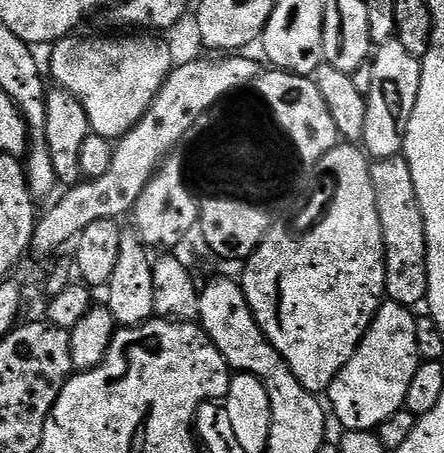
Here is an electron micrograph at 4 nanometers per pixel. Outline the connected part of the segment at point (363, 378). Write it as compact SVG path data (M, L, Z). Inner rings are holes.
M383 303L356 354L352 354L344 370L340 370L338 377L330 383L328 397L333 419L335 416L347 432L375 431L405 405L408 385L412 383L412 374L416 374L419 363L415 313L403 304Z

